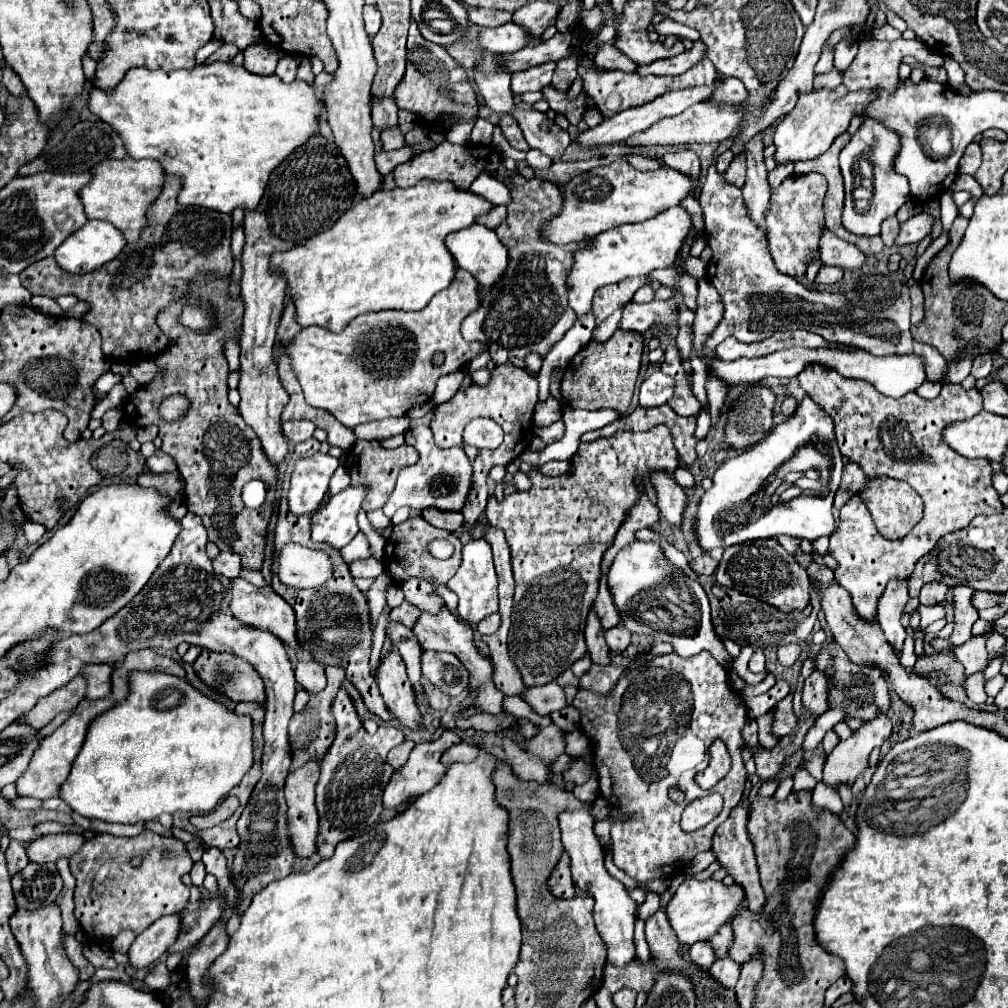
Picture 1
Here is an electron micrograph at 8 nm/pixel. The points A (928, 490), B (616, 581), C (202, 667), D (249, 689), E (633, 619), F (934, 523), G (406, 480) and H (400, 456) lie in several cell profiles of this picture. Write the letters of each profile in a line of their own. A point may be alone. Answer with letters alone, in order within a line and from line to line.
A F
B E
C D
G
H

